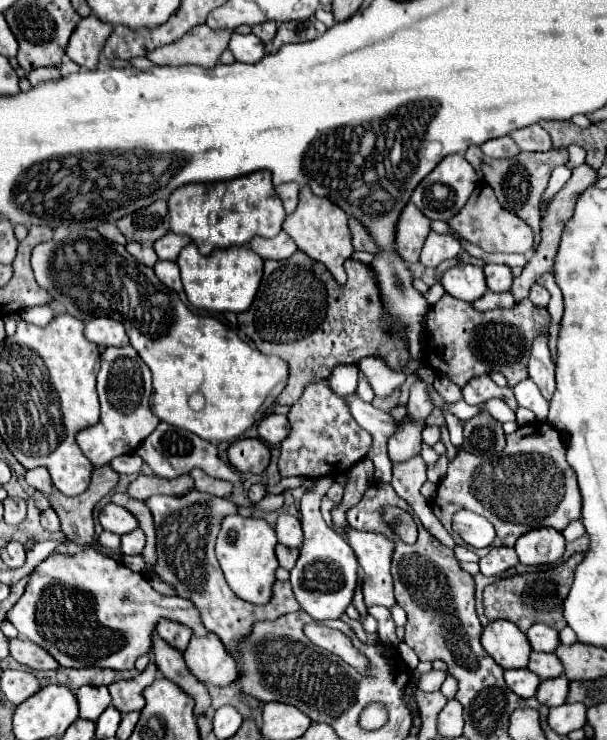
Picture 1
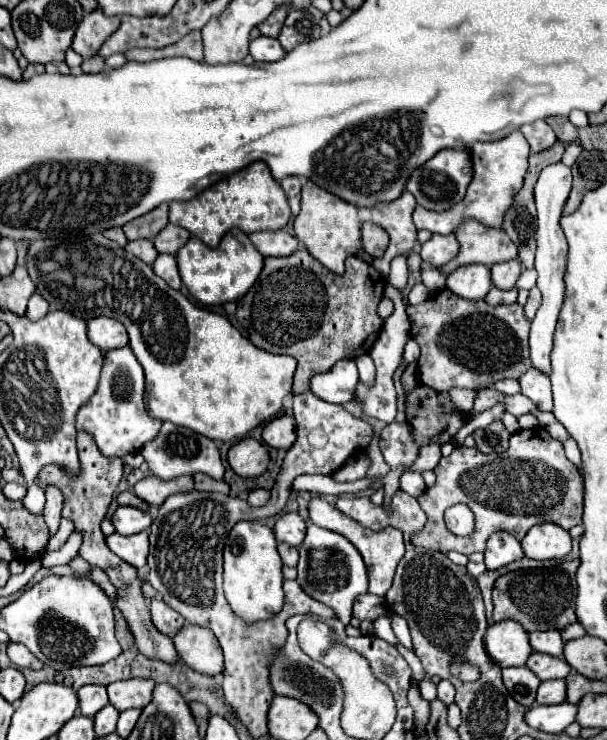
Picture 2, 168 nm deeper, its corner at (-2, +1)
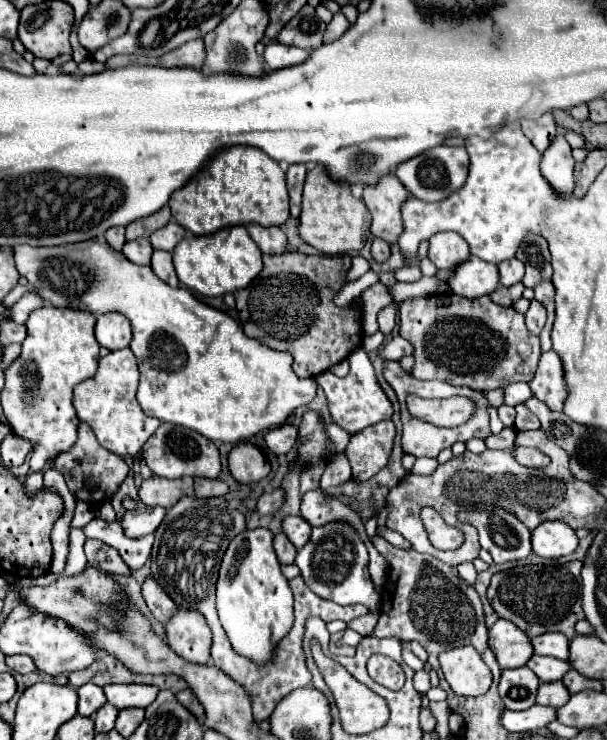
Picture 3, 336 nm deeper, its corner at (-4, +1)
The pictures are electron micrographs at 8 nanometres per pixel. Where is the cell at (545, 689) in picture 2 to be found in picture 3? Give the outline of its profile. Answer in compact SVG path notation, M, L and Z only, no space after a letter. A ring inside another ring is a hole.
M561 680L541 684L539 692L537 692L537 702L541 706L551 706L551 708L559 708L559 706L567 704L569 698L571 698L571 694L567 692L567 688L565 688L565 684Z

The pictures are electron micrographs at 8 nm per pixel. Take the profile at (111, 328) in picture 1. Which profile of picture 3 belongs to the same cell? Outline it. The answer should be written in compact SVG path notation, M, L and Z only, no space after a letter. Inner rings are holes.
M107 312L97 318L95 336L107 350L121 350L131 342L131 322L119 312Z

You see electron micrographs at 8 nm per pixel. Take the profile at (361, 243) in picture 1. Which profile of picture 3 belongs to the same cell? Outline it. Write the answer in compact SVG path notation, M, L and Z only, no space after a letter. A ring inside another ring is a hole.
M375 238L373 240L373 246L371 246L371 256L373 256L373 260L375 262L385 262L387 258L389 258L389 244L385 242L385 240L379 240L379 238Z

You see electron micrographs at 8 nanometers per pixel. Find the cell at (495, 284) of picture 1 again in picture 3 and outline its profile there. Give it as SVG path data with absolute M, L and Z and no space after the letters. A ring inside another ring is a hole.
M517 258L501 262L501 264L497 264L497 268L499 268L499 278L501 278L503 286L513 286L513 284L517 284L517 282L523 280L525 266Z

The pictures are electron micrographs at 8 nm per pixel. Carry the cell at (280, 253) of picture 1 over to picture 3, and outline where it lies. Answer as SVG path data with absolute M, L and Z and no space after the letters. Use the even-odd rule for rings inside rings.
M249 224L247 230L263 254L281 254L285 250L287 236L283 234L283 230L279 226L265 228L265 226L257 226L257 224Z

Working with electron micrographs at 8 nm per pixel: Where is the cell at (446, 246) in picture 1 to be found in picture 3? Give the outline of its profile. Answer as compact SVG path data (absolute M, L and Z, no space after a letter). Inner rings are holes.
M439 232L429 240L429 260L437 268L455 268L469 260L469 244L457 232Z

